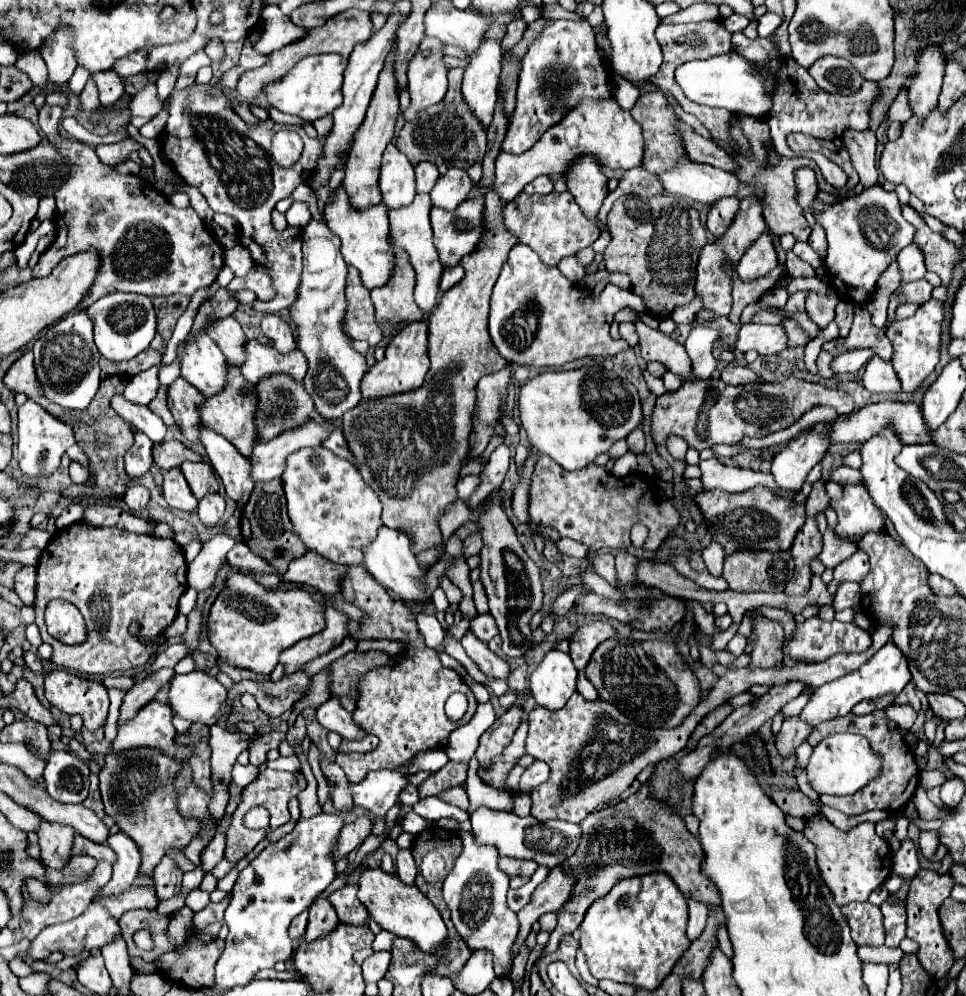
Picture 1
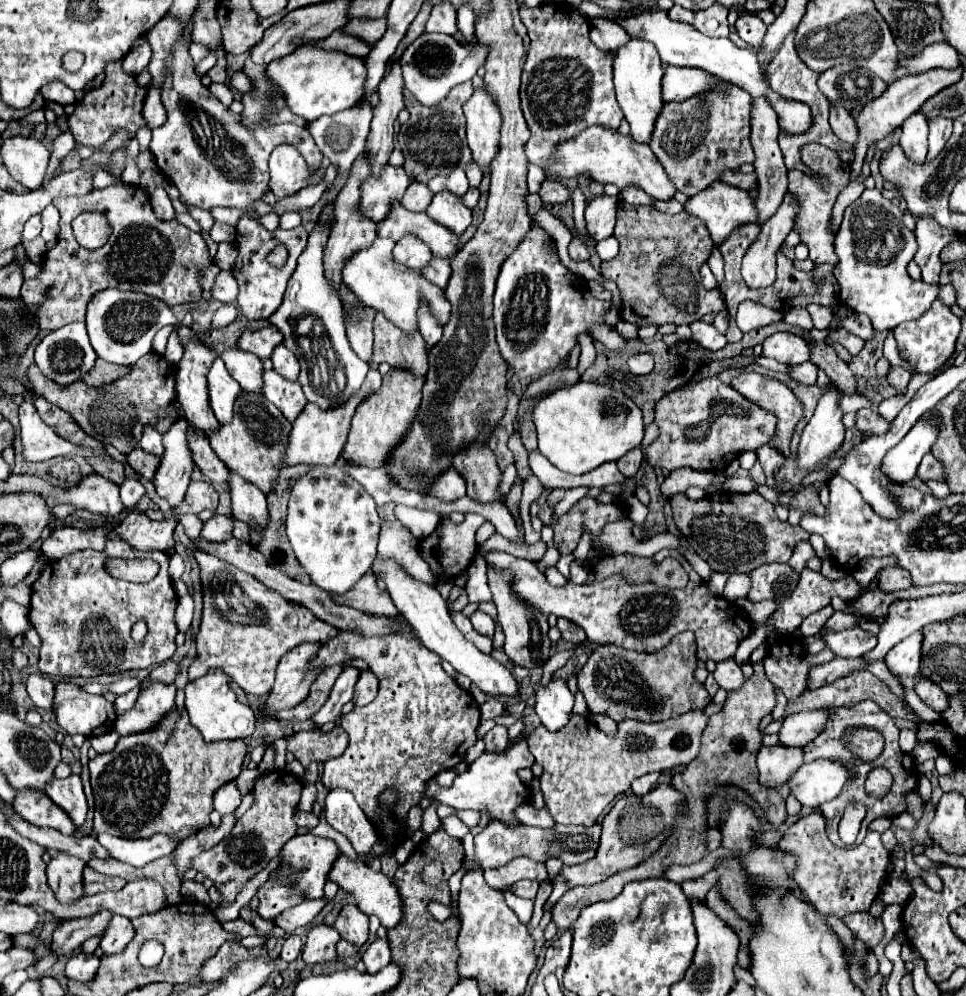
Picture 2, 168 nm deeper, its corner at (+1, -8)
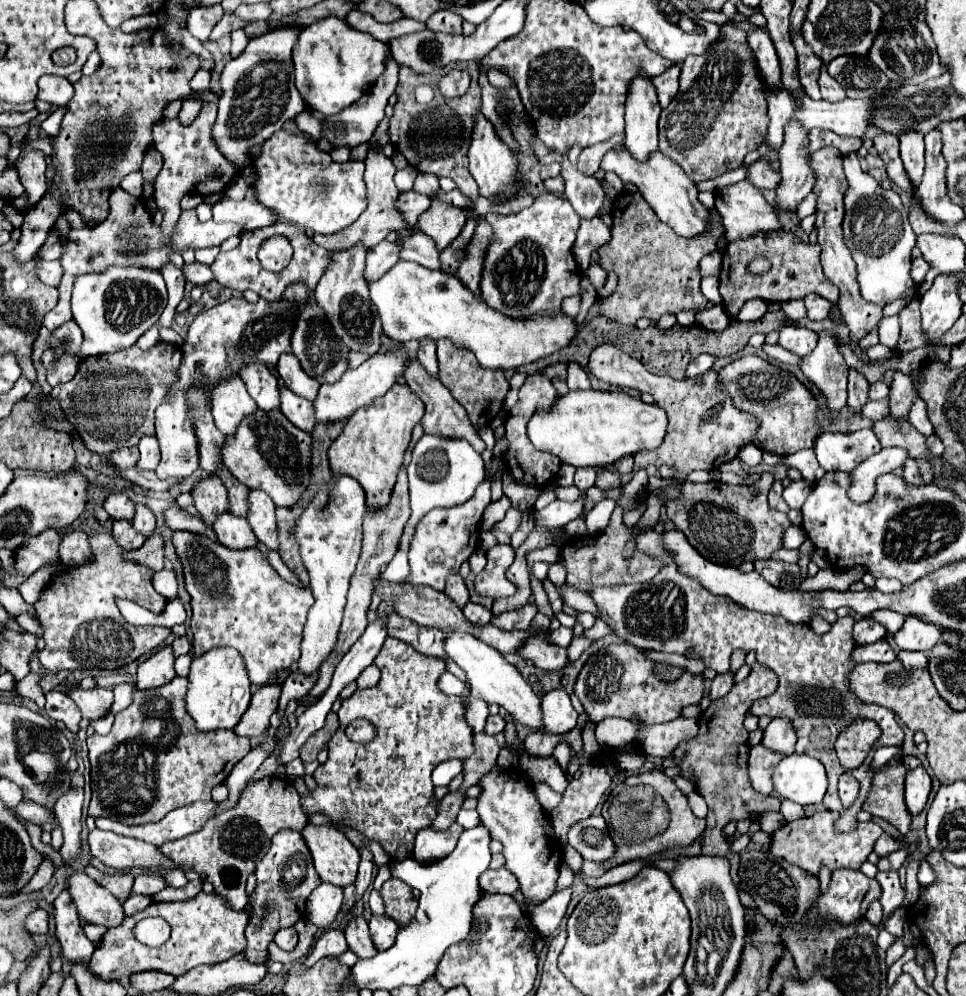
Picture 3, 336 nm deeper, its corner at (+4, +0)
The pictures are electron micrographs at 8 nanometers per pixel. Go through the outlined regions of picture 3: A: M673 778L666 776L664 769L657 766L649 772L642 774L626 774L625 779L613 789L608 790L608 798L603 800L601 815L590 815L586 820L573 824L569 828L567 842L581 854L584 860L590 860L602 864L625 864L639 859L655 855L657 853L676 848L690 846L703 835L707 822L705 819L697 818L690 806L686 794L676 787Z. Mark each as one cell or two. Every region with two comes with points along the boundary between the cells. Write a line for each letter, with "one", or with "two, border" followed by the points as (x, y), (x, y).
A: two, border (601, 815), (608, 827), (616, 849), (606, 863)

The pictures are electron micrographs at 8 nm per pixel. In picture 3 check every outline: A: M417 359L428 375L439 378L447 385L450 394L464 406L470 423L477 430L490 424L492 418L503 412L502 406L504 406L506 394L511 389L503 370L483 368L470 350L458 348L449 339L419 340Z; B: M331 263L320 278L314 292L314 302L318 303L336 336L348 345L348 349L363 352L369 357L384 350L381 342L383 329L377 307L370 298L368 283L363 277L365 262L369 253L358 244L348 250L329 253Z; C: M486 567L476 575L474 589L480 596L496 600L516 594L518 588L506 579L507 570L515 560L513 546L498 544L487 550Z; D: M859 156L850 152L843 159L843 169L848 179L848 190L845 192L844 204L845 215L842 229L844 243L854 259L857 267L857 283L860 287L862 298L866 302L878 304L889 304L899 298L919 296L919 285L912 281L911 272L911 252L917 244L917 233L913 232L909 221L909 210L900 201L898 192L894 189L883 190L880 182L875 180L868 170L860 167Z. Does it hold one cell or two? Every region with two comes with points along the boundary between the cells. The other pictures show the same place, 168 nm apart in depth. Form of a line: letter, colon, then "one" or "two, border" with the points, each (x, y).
A: two, border (436, 341), (437, 359), (437, 376)
B: one
C: one
D: one

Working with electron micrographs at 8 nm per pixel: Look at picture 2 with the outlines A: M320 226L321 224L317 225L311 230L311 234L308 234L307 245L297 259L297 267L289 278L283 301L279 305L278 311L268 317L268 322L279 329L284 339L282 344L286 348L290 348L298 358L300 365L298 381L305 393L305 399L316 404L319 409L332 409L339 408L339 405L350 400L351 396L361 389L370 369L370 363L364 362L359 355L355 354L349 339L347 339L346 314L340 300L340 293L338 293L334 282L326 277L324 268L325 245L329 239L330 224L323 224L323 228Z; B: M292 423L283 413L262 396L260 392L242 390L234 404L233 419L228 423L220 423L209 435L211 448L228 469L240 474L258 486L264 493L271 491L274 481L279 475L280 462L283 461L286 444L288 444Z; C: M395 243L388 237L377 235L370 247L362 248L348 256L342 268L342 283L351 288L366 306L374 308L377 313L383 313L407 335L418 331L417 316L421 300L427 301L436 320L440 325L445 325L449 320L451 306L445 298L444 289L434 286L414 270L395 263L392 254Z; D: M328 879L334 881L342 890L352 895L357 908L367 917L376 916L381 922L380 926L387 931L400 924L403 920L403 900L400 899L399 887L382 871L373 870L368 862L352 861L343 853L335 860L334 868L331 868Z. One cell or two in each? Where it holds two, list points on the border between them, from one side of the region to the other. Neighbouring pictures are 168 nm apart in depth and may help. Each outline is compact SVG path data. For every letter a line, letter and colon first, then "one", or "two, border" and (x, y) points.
A: one
B: one
C: one
D: one

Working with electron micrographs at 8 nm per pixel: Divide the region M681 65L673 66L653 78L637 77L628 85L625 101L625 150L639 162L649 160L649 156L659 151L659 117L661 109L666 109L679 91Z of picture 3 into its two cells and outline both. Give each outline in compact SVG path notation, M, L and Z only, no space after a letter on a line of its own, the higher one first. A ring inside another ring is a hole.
M681 65L673 66L659 76L654 76L649 79L649 82L654 86L658 98L658 104L661 109L666 109L676 97L679 91L679 77L681 73Z
M637 77L628 85L625 101L625 150L639 162L659 151L661 106L649 78Z

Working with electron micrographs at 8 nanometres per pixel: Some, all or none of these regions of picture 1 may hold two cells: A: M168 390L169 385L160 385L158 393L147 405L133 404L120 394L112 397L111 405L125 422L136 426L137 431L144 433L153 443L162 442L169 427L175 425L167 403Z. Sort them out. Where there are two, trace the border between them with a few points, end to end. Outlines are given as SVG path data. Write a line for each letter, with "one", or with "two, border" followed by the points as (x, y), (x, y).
A: two, border (146, 405), (158, 416), (168, 427)

